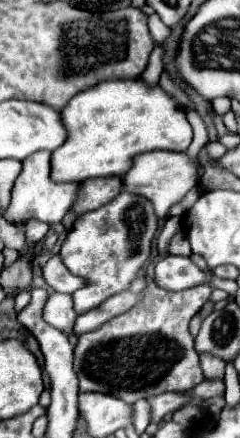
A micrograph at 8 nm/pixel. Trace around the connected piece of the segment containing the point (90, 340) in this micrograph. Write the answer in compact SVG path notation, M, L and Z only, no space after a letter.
M146 277L146 281L148 281L146 297L142 299L140 305L136 305L124 315L118 315L106 321L96 331L90 331L78 337L78 345L74 349L74 371L78 371L80 393L106 393L126 403L134 403L138 399L148 399L148 397L154 397L166 391L186 391L204 381L188 323L202 309L202 305L210 299L212 287L196 285L194 289L170 293L170 291L156 287L150 277Z

